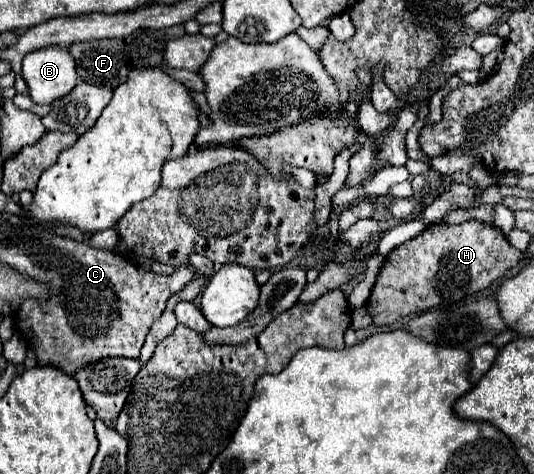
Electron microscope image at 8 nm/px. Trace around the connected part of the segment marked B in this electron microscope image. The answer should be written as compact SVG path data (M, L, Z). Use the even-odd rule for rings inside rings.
M45 47L23 59L23 79L37 105L51 105L77 85L75 61L63 47Z

